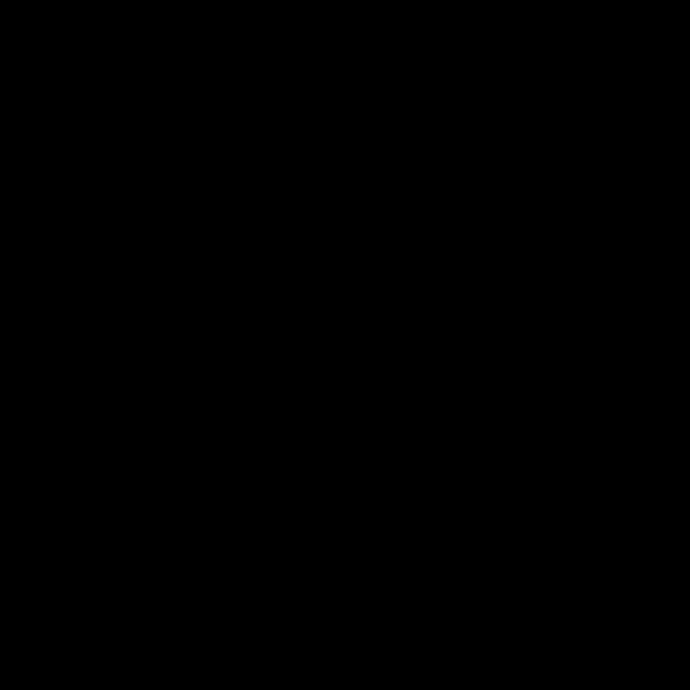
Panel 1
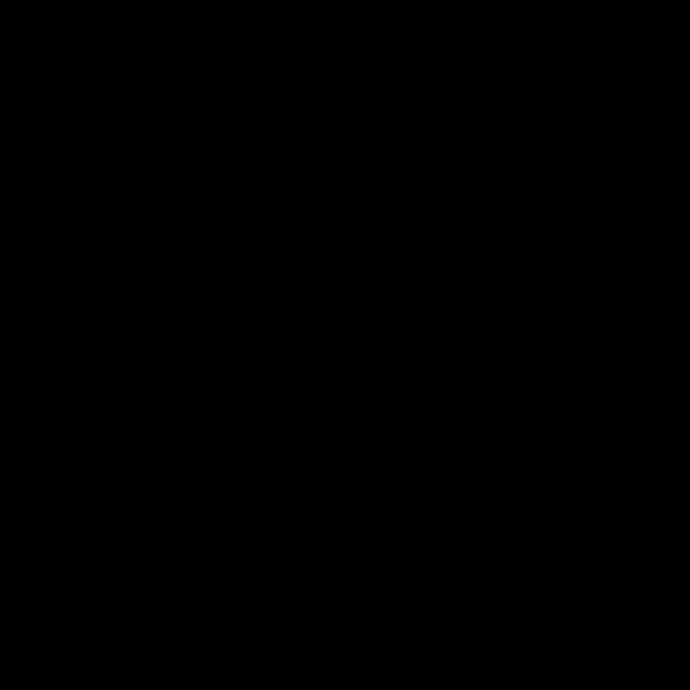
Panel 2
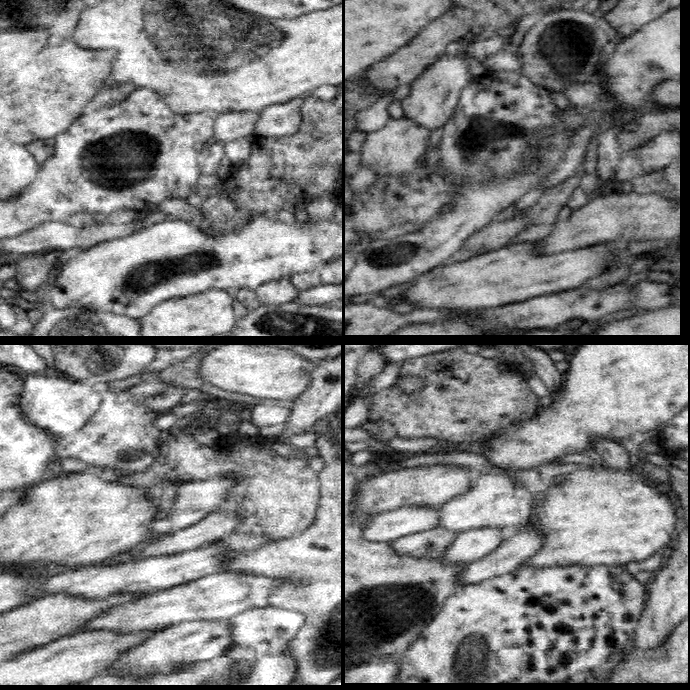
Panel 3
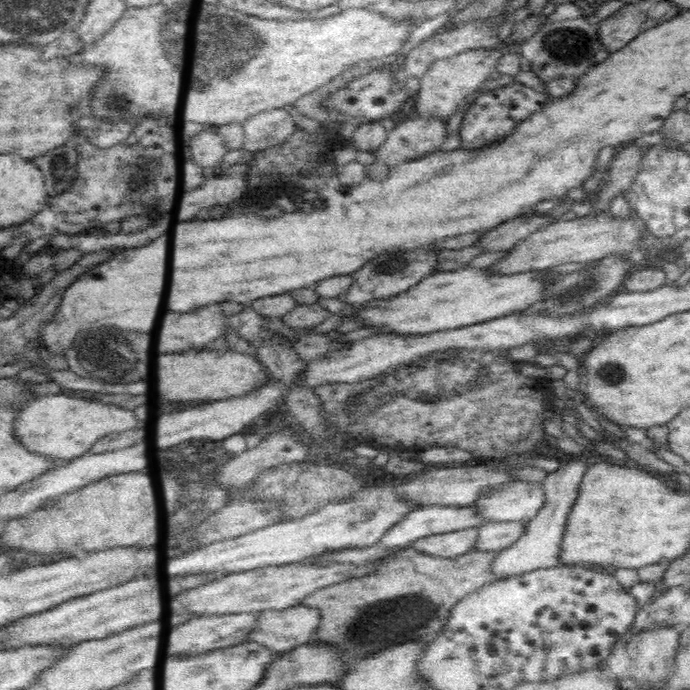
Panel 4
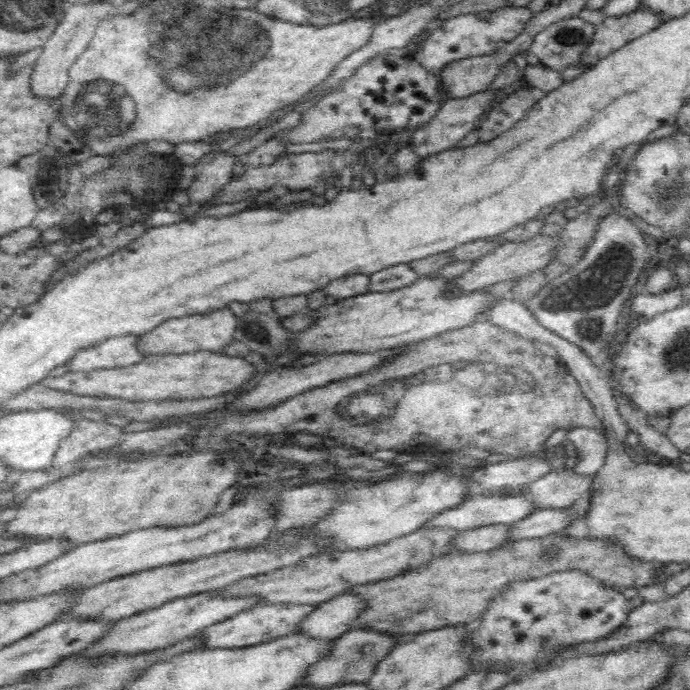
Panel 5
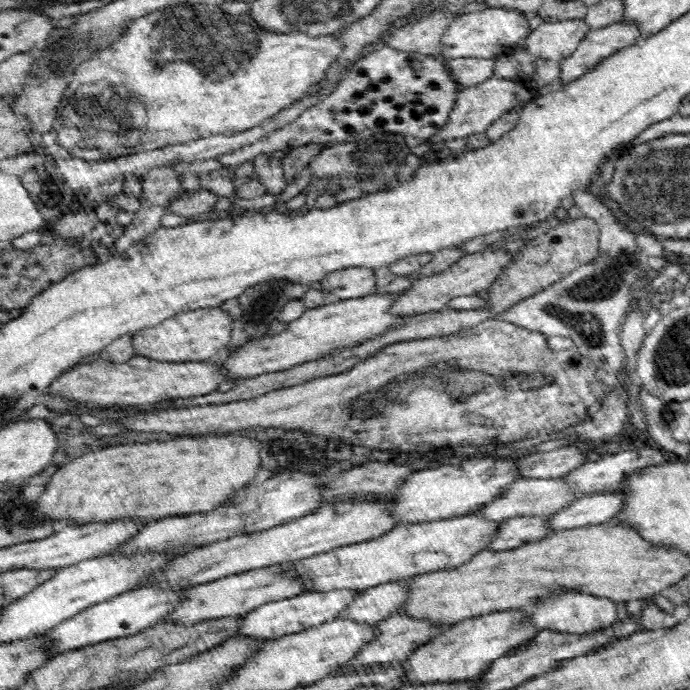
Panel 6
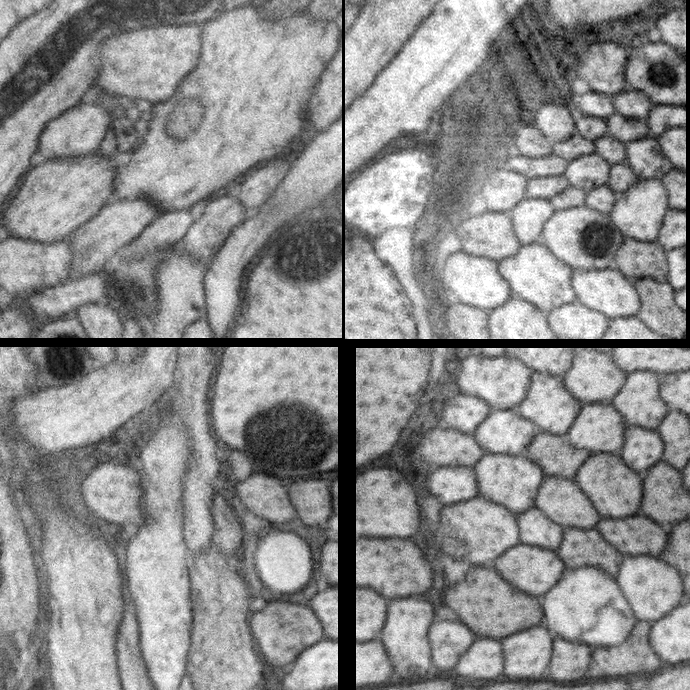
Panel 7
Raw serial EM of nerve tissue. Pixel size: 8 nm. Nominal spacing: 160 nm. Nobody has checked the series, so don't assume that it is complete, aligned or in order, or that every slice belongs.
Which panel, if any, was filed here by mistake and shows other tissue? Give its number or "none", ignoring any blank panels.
7

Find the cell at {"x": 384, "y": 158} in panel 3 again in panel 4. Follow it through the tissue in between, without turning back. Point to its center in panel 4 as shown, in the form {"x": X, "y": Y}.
{"x": 413, "y": 139}

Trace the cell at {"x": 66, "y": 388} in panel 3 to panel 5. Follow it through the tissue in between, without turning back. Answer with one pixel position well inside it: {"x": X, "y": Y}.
{"x": 27, "y": 441}

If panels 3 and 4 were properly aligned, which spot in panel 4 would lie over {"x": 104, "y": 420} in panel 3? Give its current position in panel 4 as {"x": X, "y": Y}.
{"x": 130, "y": 427}

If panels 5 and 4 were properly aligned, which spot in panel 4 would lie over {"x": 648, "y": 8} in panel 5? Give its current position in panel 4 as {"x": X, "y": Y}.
{"x": 643, "y": 8}

